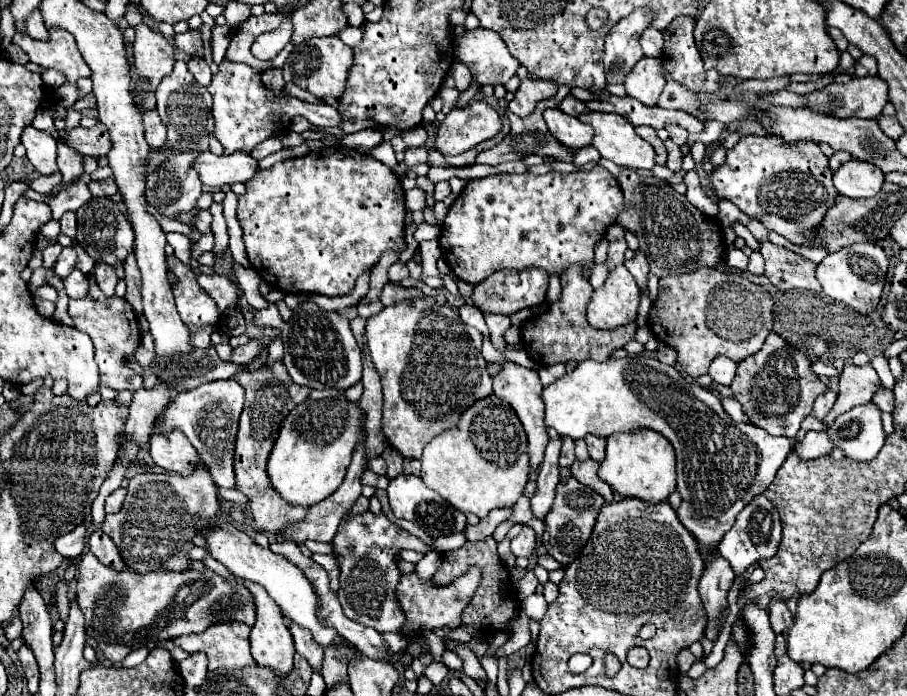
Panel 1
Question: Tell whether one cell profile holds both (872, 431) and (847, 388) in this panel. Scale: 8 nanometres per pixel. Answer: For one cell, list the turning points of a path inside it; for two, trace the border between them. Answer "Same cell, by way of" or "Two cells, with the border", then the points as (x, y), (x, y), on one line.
Two cells, with the border (825, 427), (832, 425), (833, 421), (838, 416), (844, 414), (844, 412), (852, 410), (857, 405), (864, 405), (872, 401)

